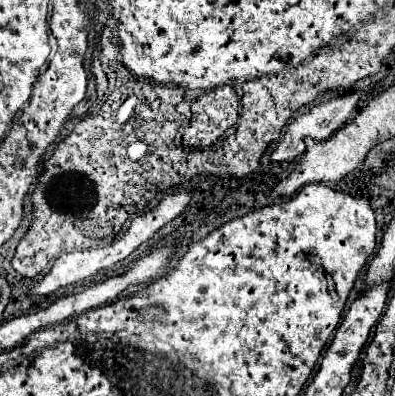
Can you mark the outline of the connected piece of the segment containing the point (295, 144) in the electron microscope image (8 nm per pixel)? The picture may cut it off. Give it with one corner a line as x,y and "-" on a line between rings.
351,92
339,98
331,98
323,104
313,106
307,114
297,116
289,126
287,134
283,134
281,142
275,146
271,160
283,162
291,160
305,152
305,138
311,140
327,140
333,132
337,132
351,116
357,106
361,92

